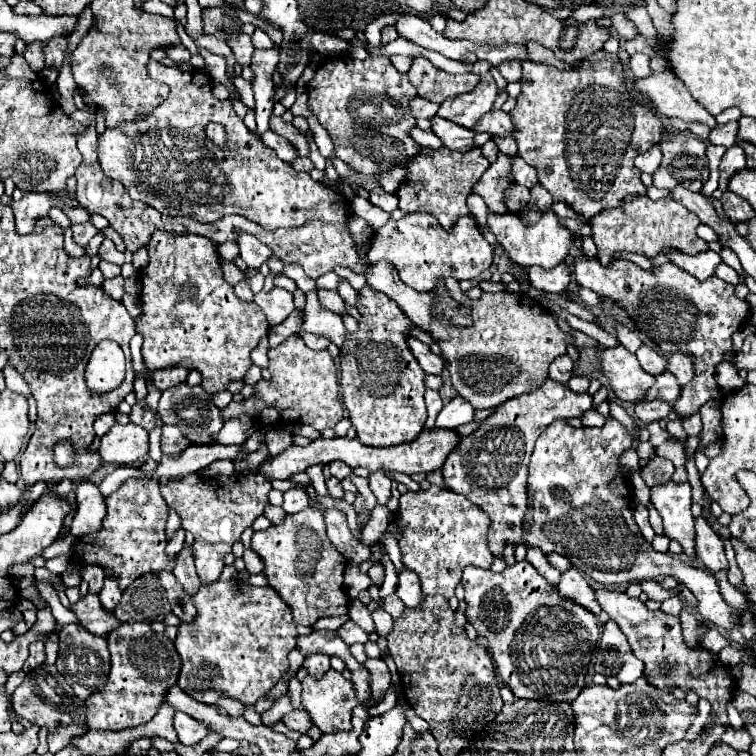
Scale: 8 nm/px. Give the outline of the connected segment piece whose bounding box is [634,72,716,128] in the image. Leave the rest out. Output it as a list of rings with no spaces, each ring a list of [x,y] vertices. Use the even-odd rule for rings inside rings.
[[[658,72],[648,78],[640,78],[634,84],[638,94],[650,98],[656,110],[668,118],[680,118],[684,122],[700,122],[708,128],[716,126],[716,118],[710,116],[686,90],[686,86],[670,72]]]

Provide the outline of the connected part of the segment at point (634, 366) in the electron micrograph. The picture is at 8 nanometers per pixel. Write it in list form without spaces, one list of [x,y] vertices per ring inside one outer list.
[[[624,346],[606,348],[600,352],[600,370],[610,380],[610,388],[616,398],[624,402],[644,400],[646,388],[654,384],[654,376],[644,372],[636,360],[636,354]]]

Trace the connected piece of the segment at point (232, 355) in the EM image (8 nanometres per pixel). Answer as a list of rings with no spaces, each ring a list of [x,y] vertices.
[[[158,230],[158,232],[154,232],[154,236],[152,236],[152,240],[150,240],[150,244],[148,244],[148,254],[150,254],[150,264],[148,264],[148,266],[142,270],[142,274],[140,274],[140,286],[142,286],[142,290],[140,290],[140,310],[142,310],[142,314],[134,320],[134,322],[136,322],[136,328],[138,328],[136,332],[140,332],[142,338],[144,338],[142,358],[144,358],[146,368],[152,370],[152,372],[154,372],[154,370],[162,370],[162,368],[170,368],[170,366],[184,366],[184,368],[188,368],[188,370],[198,370],[198,372],[202,374],[202,386],[204,386],[204,390],[206,390],[210,396],[214,396],[216,392],[226,390],[232,380],[242,380],[244,374],[246,374],[246,370],[252,366],[250,352],[256,348],[258,340],[268,334],[268,328],[270,328],[270,326],[268,326],[268,322],[266,322],[264,312],[262,312],[254,302],[242,302],[242,300],[234,294],[234,288],[224,280],[222,268],[220,268],[220,260],[218,260],[218,256],[216,256],[216,246],[212,244],[212,240],[208,240],[208,238],[204,238],[204,236],[196,236],[196,234],[178,236],[178,234],[168,234],[168,232]]]

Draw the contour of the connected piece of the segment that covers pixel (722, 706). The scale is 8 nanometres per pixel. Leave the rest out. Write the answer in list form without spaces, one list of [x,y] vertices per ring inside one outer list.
[[[598,590],[596,600],[602,606],[602,610],[620,626],[620,630],[628,638],[628,644],[630,644],[634,656],[644,662],[644,678],[648,680],[648,684],[652,684],[652,686],[656,686],[660,690],[668,690],[668,692],[672,688],[680,688],[684,692],[690,692],[690,690],[696,692],[700,698],[708,700],[712,706],[712,716],[706,725],[720,724],[720,726],[726,728],[724,736],[716,744],[732,746],[736,752],[742,752],[742,750],[750,748],[752,736],[748,734],[748,730],[735,731],[730,726],[726,712],[726,704],[734,698],[734,690],[736,690],[738,682],[732,676],[730,668],[720,662],[718,654],[706,650],[704,646],[700,646],[700,640],[706,634],[704,624],[698,626],[696,646],[688,646],[684,642],[684,636],[682,636],[680,616],[670,616],[670,614],[664,614],[662,610],[650,612],[646,608],[646,604],[642,604],[638,598],[630,598],[624,592]]]

